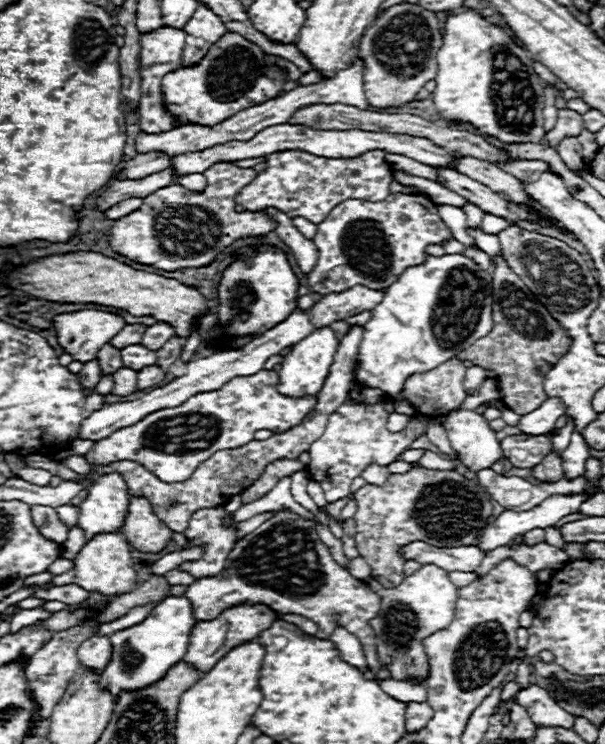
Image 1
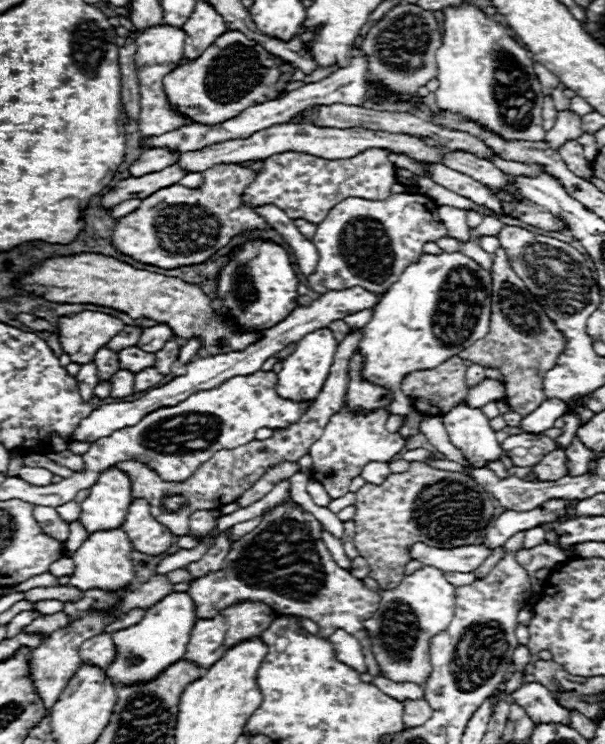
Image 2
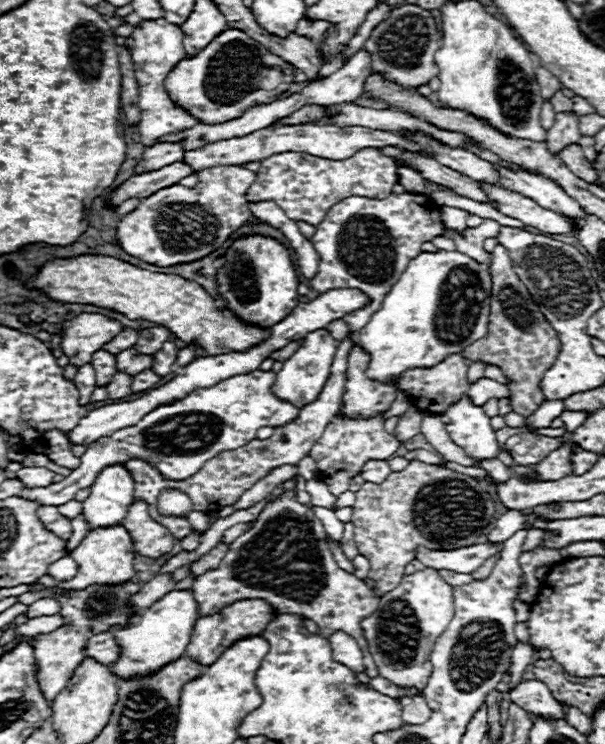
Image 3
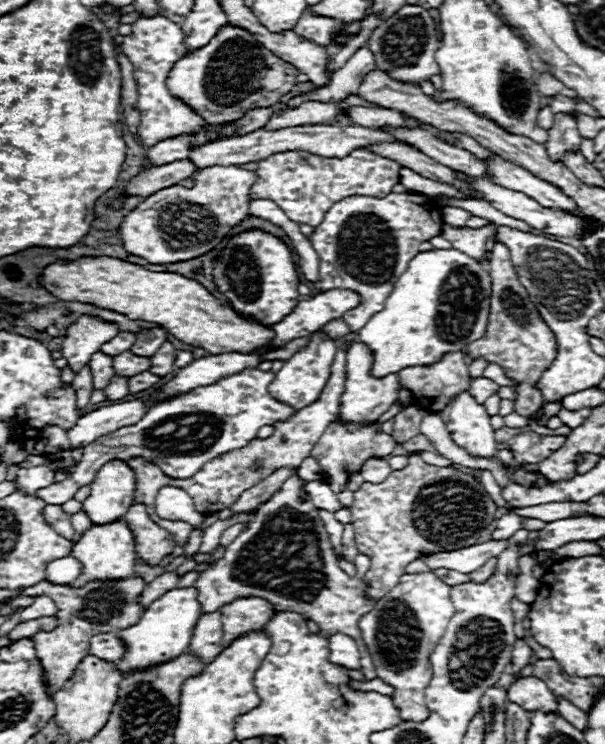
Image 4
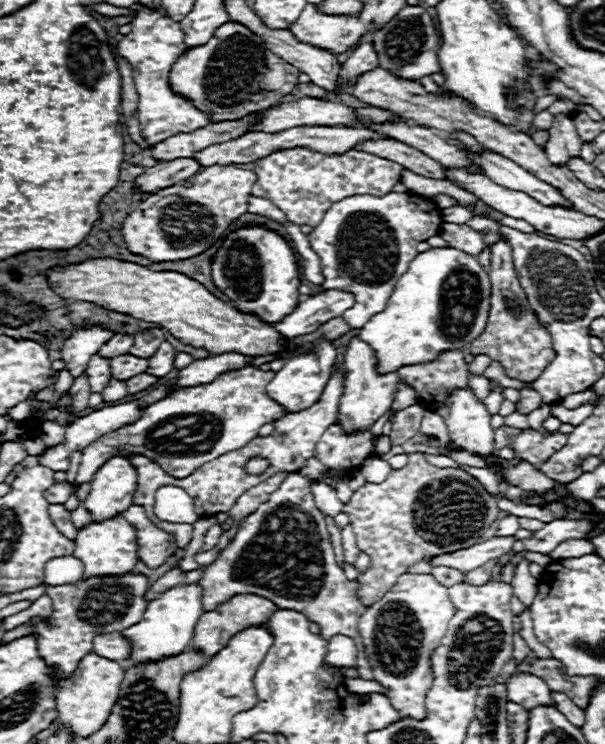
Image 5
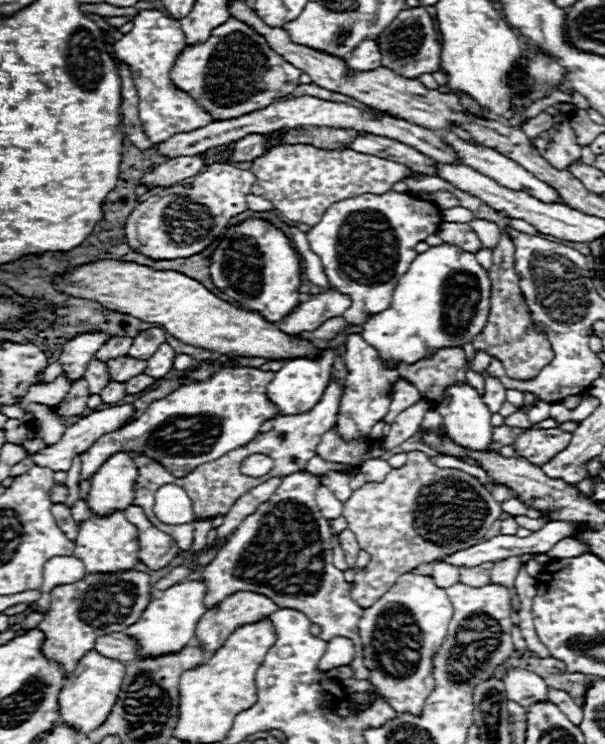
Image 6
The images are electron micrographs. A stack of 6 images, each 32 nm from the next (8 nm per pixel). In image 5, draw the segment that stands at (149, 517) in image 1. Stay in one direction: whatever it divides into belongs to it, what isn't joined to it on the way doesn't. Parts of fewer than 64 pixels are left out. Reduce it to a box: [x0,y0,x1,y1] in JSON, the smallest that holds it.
[124,504,176,568]

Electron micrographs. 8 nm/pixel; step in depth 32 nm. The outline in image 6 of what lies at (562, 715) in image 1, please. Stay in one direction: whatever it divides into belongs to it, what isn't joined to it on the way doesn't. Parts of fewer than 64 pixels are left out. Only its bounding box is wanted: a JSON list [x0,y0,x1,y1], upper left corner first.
[504,668,548,708]

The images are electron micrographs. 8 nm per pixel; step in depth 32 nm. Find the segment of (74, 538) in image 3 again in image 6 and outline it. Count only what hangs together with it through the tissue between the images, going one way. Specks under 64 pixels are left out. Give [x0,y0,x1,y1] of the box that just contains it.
[72,500,92,524]

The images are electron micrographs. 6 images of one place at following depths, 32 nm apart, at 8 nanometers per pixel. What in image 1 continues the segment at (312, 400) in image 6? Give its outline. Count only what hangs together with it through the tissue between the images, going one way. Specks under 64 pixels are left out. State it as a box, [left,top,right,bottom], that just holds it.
[278,326,338,398]

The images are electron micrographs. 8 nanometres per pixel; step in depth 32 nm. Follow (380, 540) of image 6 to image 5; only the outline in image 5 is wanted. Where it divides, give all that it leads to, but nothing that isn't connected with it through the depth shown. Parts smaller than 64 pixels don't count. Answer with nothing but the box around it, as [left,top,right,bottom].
[344,454,498,604]

